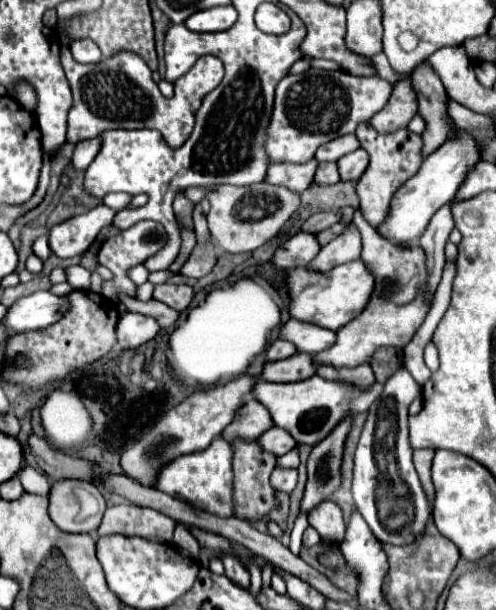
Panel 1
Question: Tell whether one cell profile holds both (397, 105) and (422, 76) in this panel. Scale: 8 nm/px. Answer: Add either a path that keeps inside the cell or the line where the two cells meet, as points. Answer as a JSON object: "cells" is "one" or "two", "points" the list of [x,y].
{"cells":"two","points":[[410,78],[412,88],[415,90],[418,99],[418,112]]}

